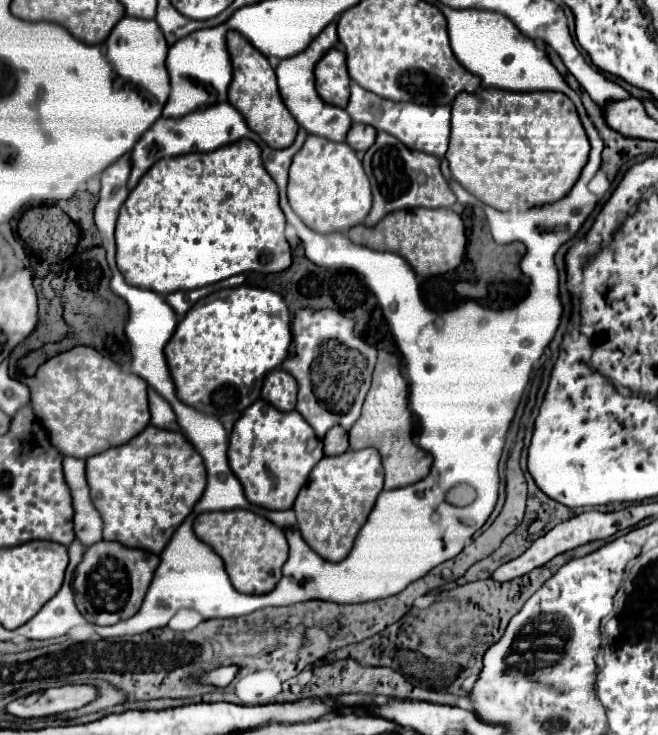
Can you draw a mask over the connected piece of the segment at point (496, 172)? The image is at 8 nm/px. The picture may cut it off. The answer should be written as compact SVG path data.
M502 89L460 93L452 103L452 135L446 153L452 177L476 199L498 211L514 211L520 207L532 209L560 201L578 181L590 153L590 143L576 107L572 109L572 103L570 107L564 107L560 99L568 97L554 91L514 93Z

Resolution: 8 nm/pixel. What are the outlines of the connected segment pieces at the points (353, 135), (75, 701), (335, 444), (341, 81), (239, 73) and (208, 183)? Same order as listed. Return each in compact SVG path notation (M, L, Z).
M354 123L348 131L346 143L354 149L354 151L368 151L374 145L376 139L376 129L370 125L362 125L362 123Z
M64 685L56 689L42 689L30 693L28 697L16 699L4 707L8 715L20 719L38 719L48 715L58 715L64 711L80 709L96 697L96 689L88 685Z
M332 427L324 437L324 453L342 455L344 451L348 451L348 433L340 427Z
M330 49L316 65L316 91L318 95L336 107L346 107L350 97L350 75L346 71L346 53L342 49Z
M228 31L228 51L234 65L234 79L228 89L228 101L242 113L248 127L258 133L264 143L268 143L272 149L286 149L296 139L298 123L282 103L274 69L270 67L268 59L238 31Z
M240 139L210 153L168 157L152 165L120 209L116 225L116 263L128 285L160 295L212 285L244 271L278 273L292 263L284 225L278 189L264 169L260 147L250 139Z

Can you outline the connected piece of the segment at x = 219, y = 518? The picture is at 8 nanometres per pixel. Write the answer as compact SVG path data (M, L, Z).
M246 509L212 511L196 517L194 533L222 557L224 569L236 591L248 595L264 595L272 591L280 581L280 569L288 559L288 543L284 531L268 519Z

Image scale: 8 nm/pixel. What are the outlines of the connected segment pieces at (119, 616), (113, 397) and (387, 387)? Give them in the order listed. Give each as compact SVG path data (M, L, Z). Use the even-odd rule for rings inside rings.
M100 541L86 549L84 559L74 571L74 591L78 611L94 625L116 625L132 617L148 591L158 567L158 555L144 549L128 549L116 541Z
M78 345L70 351L64 351L48 359L32 379L26 381L32 391L32 409L40 425L46 429L50 443L58 449L60 455L70 455L78 459L88 459L96 453L108 451L110 447L124 445L128 439L136 437L148 423L148 397L146 381L134 373L126 373L110 357L100 355L92 347Z
M380 351L378 363L372 377L372 387L364 401L362 417L350 429L350 449L358 451L364 447L374 447L382 455L382 465L386 471L384 489L396 489L402 485L416 483L430 473L432 457L412 445L410 439L410 409L408 409L408 381L400 373L400 359L392 353Z

